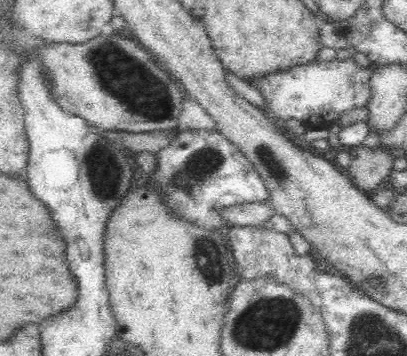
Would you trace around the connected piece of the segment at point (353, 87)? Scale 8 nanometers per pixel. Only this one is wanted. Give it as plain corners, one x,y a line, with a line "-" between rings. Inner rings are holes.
315,60
307,66
291,68
283,74
271,74
269,78
263,78
263,82
251,82
253,88
261,92
261,96
267,102
267,112
275,118
289,120
295,118
303,124
307,124
311,130
329,128
337,118
347,114
347,110
361,110
367,108
373,96
371,90
371,68
357,66
355,60

